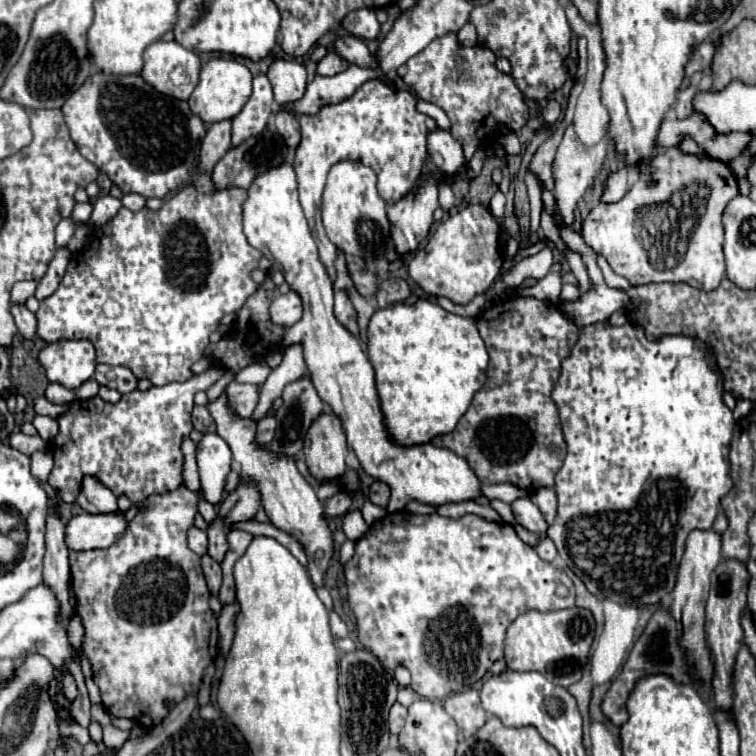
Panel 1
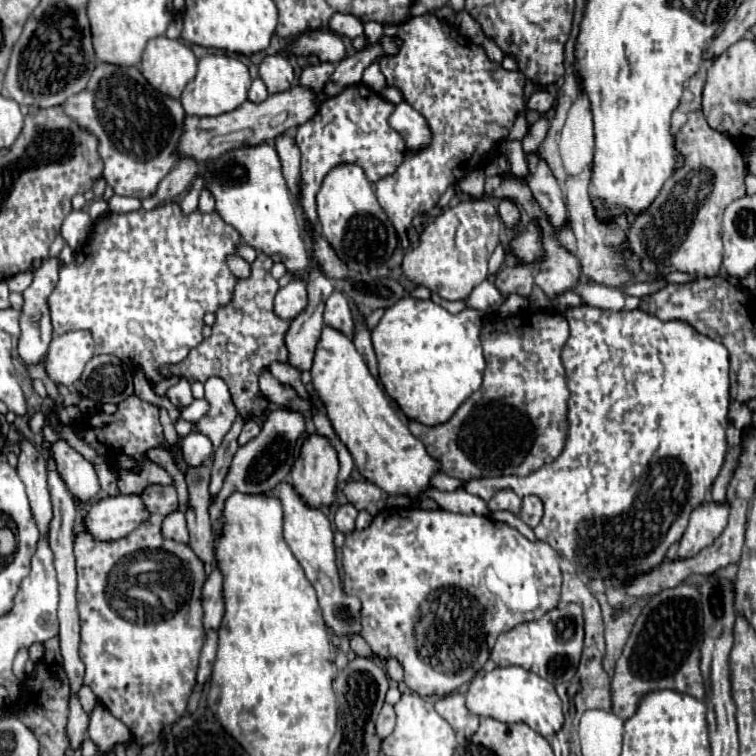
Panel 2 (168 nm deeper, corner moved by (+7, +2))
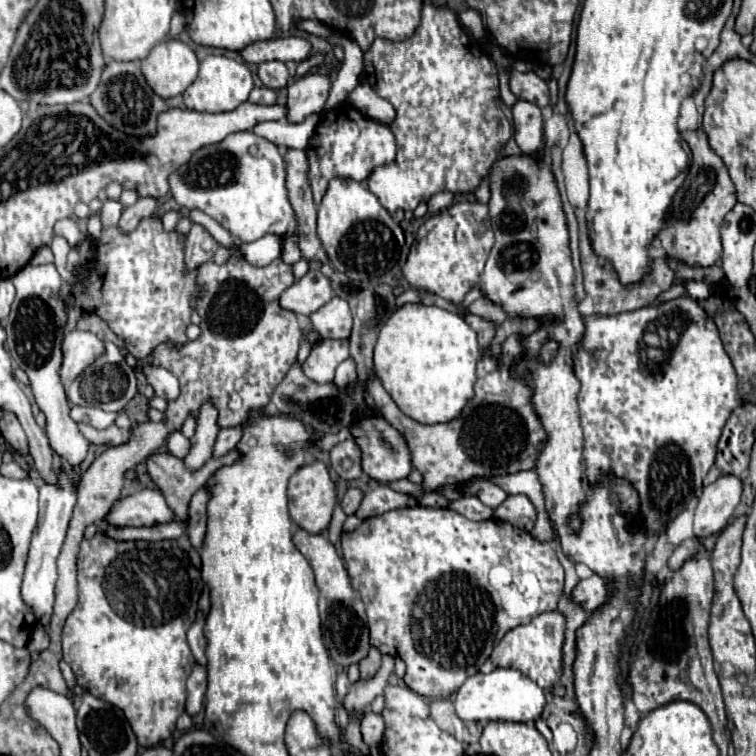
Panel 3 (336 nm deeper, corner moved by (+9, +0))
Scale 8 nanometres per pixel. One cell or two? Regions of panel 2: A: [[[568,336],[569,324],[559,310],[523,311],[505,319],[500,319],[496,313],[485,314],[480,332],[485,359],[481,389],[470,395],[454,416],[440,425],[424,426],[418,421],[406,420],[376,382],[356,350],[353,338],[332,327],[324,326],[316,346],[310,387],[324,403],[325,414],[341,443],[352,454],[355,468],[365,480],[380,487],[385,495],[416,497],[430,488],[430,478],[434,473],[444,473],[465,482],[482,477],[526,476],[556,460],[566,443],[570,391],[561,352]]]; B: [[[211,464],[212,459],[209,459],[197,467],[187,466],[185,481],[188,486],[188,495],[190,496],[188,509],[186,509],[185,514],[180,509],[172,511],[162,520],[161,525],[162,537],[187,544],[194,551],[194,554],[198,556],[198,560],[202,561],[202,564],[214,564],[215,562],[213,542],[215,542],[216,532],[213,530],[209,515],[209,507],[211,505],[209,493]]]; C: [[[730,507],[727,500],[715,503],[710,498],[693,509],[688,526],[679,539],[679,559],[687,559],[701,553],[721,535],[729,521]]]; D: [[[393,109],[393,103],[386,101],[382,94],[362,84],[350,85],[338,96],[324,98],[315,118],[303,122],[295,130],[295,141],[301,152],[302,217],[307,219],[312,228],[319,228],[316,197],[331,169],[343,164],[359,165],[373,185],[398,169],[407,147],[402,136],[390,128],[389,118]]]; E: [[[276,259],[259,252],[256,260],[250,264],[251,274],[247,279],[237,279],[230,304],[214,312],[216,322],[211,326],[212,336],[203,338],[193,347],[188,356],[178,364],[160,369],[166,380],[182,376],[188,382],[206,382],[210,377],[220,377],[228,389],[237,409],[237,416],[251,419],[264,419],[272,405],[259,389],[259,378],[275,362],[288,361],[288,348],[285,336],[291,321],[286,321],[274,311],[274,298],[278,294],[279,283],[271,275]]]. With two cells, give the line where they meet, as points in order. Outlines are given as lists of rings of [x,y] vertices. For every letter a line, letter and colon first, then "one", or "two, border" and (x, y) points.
A: two, border (407, 420), (407, 428), (437, 462), (439, 472)
B: two, border (185, 514), (188, 531), (187, 544)
C: one
D: one
E: one

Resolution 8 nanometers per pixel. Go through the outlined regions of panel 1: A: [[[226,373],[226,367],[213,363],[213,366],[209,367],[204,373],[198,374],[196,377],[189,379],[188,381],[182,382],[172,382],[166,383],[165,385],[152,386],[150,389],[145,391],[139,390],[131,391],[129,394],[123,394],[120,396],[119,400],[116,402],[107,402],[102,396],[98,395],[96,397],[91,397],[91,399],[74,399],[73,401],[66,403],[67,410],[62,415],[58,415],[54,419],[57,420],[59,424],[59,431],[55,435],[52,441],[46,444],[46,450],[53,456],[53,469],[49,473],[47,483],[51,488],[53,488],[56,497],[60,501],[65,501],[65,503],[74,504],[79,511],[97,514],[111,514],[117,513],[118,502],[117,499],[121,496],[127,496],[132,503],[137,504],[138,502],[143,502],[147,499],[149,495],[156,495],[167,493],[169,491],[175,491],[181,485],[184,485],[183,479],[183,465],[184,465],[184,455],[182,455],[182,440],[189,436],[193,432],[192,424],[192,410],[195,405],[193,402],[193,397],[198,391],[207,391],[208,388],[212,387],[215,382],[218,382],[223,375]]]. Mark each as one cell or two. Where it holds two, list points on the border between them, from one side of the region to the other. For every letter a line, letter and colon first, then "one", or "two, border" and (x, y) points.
A: two, border (117, 498), (96, 478), (88, 475), (81, 483), (75, 504)

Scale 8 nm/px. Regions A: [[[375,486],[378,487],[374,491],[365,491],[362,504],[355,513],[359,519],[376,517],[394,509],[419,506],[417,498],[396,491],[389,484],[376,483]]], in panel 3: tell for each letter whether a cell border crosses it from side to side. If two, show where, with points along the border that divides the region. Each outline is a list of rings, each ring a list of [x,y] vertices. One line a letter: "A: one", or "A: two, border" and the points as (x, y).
A: one

